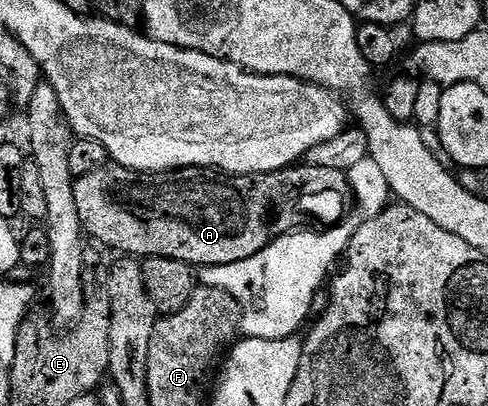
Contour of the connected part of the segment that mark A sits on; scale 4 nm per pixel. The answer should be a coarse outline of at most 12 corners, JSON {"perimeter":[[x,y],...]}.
{"perimeter":[[307,165],[76,179],[85,236],[124,257],[234,265],[353,210]]}

